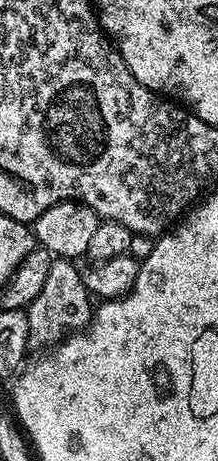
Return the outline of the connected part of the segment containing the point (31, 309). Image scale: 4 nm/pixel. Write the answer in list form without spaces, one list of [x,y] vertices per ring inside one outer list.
[[[54,259],[51,272],[39,290],[39,295],[35,295],[35,299],[25,310],[30,346],[52,347],[66,335],[86,328],[93,320],[95,305],[91,300],[89,288],[85,286],[82,270],[77,270],[73,265],[76,264],[69,259]]]

